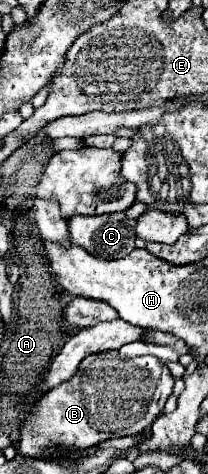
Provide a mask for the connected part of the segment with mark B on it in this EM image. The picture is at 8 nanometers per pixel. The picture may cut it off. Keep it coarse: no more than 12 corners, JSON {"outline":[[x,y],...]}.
{"outline":[[155,356],[83,358],[21,426],[49,458],[135,436],[173,392]]}

